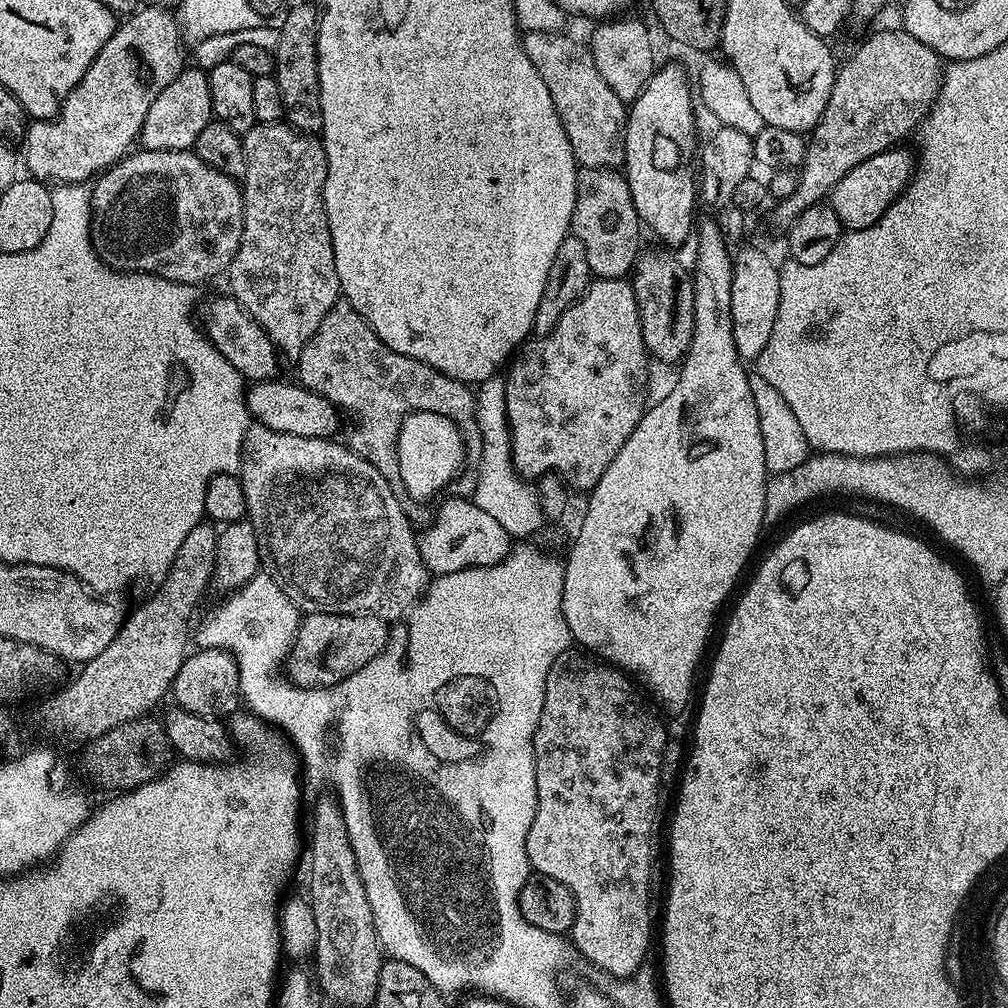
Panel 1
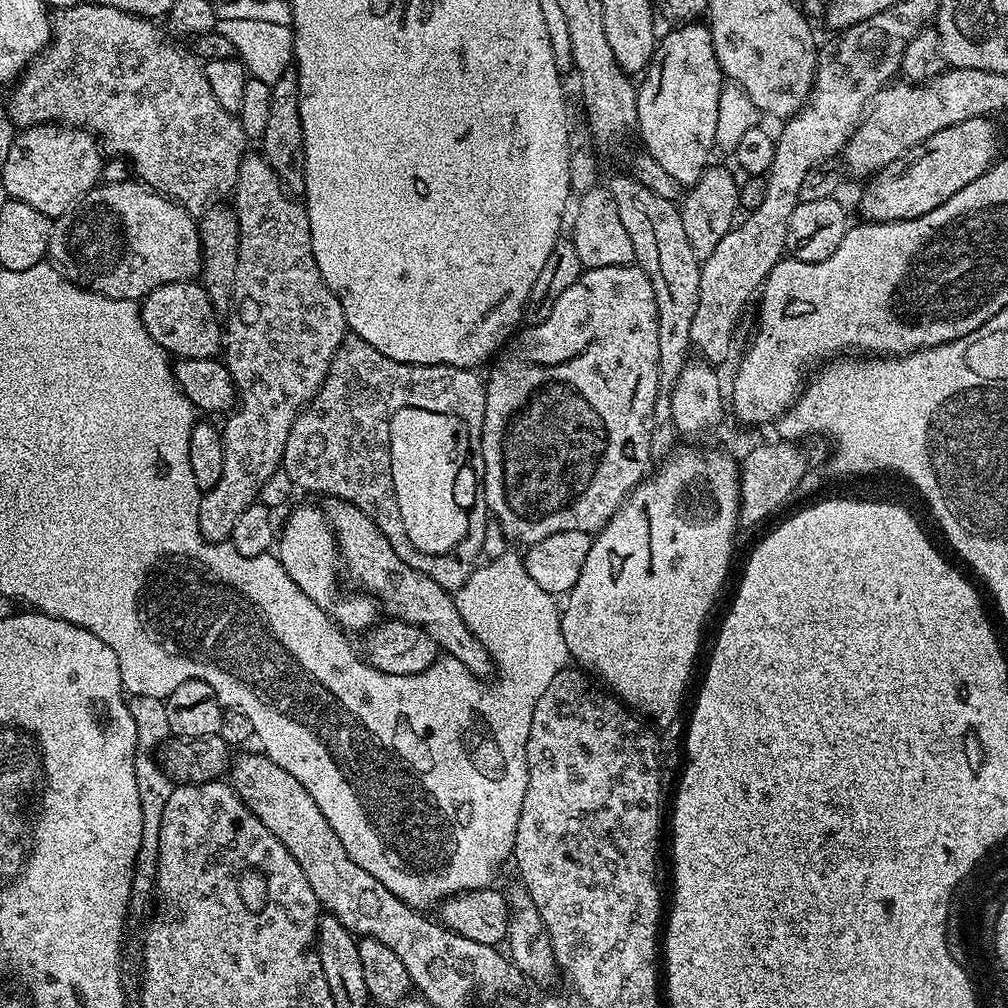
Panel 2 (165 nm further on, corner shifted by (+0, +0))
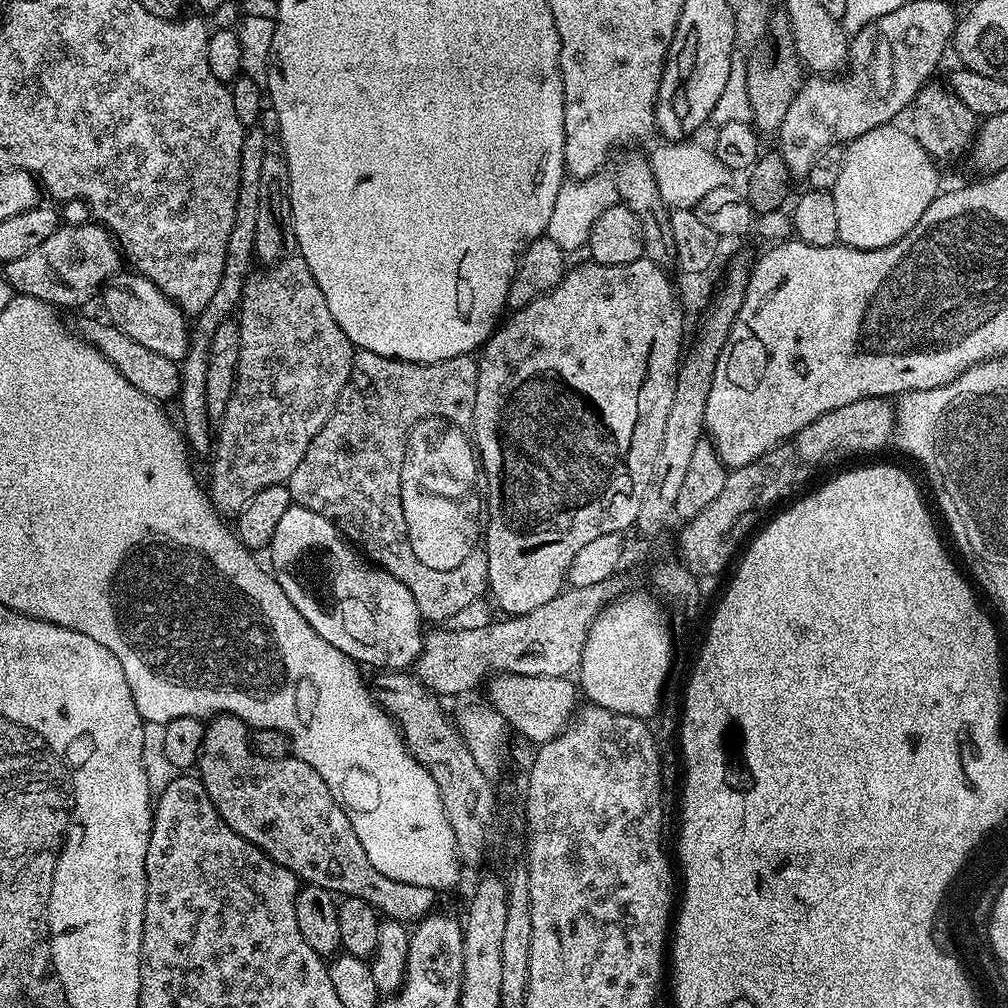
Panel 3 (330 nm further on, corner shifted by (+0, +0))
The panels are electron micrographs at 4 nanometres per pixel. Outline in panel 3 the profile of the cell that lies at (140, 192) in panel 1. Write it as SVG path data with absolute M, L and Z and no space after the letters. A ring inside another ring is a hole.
M96 222L72 227L60 226L46 242L34 246L30 254L7 261L8 280L17 293L33 296L45 304L76 308L92 295L99 293L104 285L121 271L122 253L107 228Z

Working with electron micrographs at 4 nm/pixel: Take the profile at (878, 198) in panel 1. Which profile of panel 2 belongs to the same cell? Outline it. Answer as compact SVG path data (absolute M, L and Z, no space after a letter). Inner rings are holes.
M979 116L946 126L946 130L938 130L938 134L926 138L926 142L914 146L906 155L880 169L867 181L868 189L860 200L863 219L877 224L913 220L922 214L930 214L930 210L942 206L946 198L954 198L962 186L970 186L974 178L996 163L1001 151L996 122L987 116Z

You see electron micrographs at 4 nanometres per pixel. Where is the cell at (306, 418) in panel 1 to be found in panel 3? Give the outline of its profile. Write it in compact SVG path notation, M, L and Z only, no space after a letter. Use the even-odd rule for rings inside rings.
M92 316L78 317L75 335L101 352L104 358L116 367L118 374L122 374L122 378L126 378L126 382L130 382L130 386L137 388L143 396L157 402L165 402L164 400L170 399L171 396L173 399L180 390L180 374L174 361L154 350L146 350L142 342L134 342L134 338L120 331L115 324L101 320L95 320Z

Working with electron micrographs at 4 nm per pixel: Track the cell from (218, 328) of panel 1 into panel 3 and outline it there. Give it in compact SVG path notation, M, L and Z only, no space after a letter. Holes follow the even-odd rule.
M124 275L113 276L102 289L104 308L108 311L107 319L127 336L134 338L134 342L142 342L146 350L154 350L174 362L183 361L188 349L190 329L188 324L184 325L185 313L167 300L158 286L154 286L154 282L150 282L145 276Z

